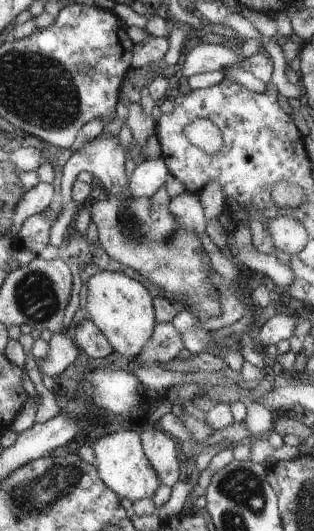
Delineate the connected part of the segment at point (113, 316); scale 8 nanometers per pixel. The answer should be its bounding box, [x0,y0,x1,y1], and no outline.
[84,271,157,361]

